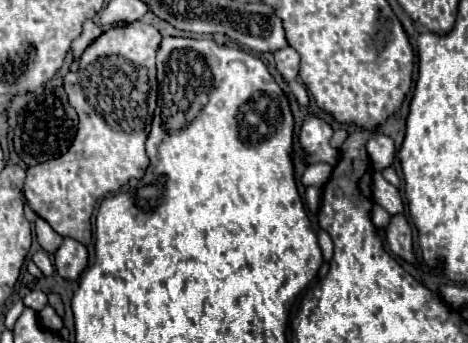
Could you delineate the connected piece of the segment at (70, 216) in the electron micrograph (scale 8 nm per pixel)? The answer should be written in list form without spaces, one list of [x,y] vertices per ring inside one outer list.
[[[132,22],[124,28],[110,28],[98,40],[94,40],[80,58],[80,68],[76,72],[78,82],[70,86],[70,72],[64,76],[64,88],[68,92],[70,104],[78,112],[78,132],[70,150],[56,160],[32,166],[26,170],[24,194],[30,208],[40,214],[58,234],[64,238],[70,236],[82,244],[90,244],[90,218],[98,200],[106,194],[120,190],[128,180],[142,178],[150,164],[146,156],[146,138],[150,134],[152,116],[158,100],[158,82],[156,82],[156,52],[160,46],[160,32],[144,22]]]

